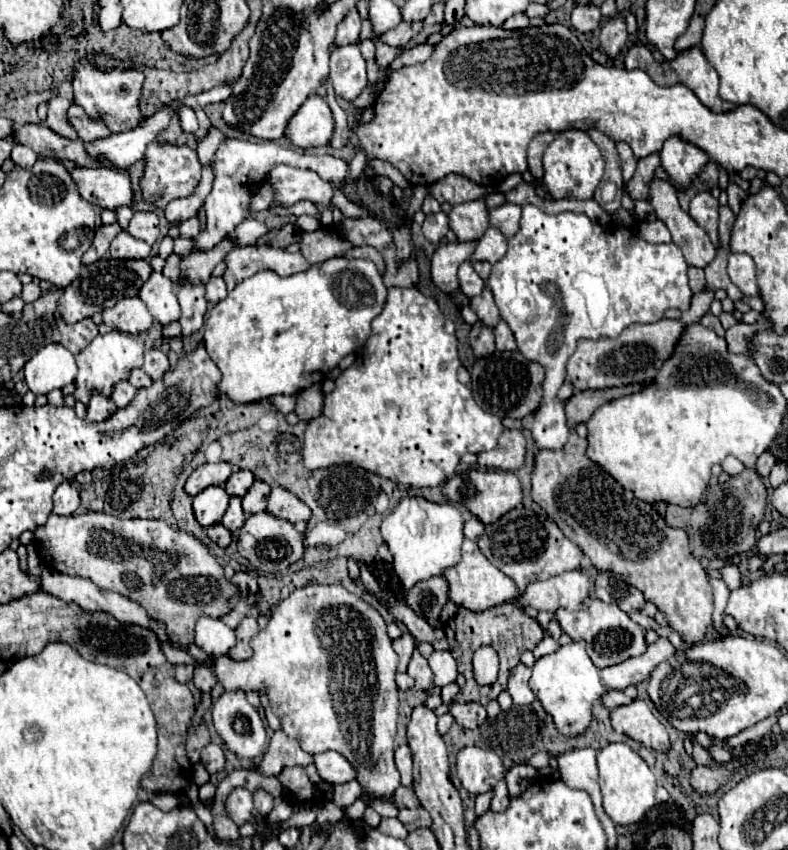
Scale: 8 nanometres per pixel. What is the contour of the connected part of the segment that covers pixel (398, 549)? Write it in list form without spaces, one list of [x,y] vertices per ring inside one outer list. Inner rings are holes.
[[[404,497],[394,511],[384,517],[380,533],[394,555],[394,571],[406,589],[420,579],[442,575],[444,569],[460,561],[460,545],[464,539],[462,525],[462,513],[454,503],[434,503],[424,497]]]

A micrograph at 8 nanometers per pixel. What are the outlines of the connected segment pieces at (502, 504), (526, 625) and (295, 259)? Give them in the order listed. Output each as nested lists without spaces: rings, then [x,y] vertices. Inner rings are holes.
[[[470,469],[466,473],[458,473],[444,485],[444,495],[460,505],[466,505],[482,523],[494,523],[504,513],[512,511],[522,503],[522,485],[512,471],[478,471]]]
[[[502,603],[498,607],[492,607],[492,609],[486,609],[480,613],[472,613],[472,611],[460,607],[456,617],[447,622],[444,631],[446,631],[449,650],[458,663],[458,672],[466,678],[466,684],[461,688],[454,702],[468,703],[473,701],[482,703],[482,705],[488,705],[492,699],[498,697],[500,691],[506,689],[508,673],[520,662],[520,654],[525,650],[532,651],[536,647],[536,643],[546,635],[544,629],[540,627],[540,623],[536,619],[528,617],[518,603]],[[482,645],[494,647],[500,655],[500,673],[498,673],[496,683],[492,683],[492,685],[478,685],[472,673],[466,675],[466,673],[462,673],[462,670],[460,672],[460,669],[472,669],[472,651],[476,651]],[[464,660],[469,660],[470,663],[464,663]],[[460,665],[470,665],[470,667],[460,667]]]
[[[246,245],[234,247],[226,257],[226,271],[222,279],[232,291],[240,281],[252,277],[258,271],[272,269],[278,275],[292,275],[298,271],[306,271],[310,263],[302,257],[302,253],[288,253],[286,249],[274,249],[270,245]]]

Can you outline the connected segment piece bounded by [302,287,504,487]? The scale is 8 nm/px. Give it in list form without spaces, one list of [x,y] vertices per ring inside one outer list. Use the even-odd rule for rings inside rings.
[[[390,287],[388,289],[386,307],[372,321],[372,335],[370,335],[368,343],[364,345],[362,353],[358,353],[356,363],[352,367],[348,367],[346,371],[342,371],[342,375],[336,379],[334,391],[330,395],[326,395],[322,415],[316,417],[316,419],[312,419],[308,423],[308,427],[306,427],[302,457],[304,457],[304,465],[308,469],[320,469],[320,467],[330,467],[330,465],[340,465],[340,463],[354,463],[354,465],[370,471],[370,473],[378,473],[380,477],[386,477],[386,479],[396,481],[396,483],[402,483],[402,485],[410,485],[410,487],[436,487],[436,485],[444,483],[448,477],[455,474],[456,465],[458,465],[460,457],[466,451],[468,453],[480,453],[480,451],[488,451],[488,449],[492,449],[496,445],[500,433],[504,431],[504,425],[492,413],[482,411],[476,405],[476,401],[472,397],[472,391],[458,381],[456,373],[458,373],[458,367],[460,367],[460,357],[458,357],[458,351],[456,351],[456,337],[454,335],[448,335],[444,331],[444,323],[446,323],[446,317],[442,315],[442,311],[436,305],[436,301],[430,299],[430,297],[424,297],[416,287],[410,287],[410,289]]]

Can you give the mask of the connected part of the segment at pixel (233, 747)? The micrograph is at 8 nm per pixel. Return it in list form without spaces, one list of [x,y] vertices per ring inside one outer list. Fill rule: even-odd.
[[[244,691],[222,693],[222,697],[212,707],[212,717],[214,717],[214,729],[220,735],[220,739],[226,743],[226,749],[230,749],[238,757],[258,757],[264,751],[266,729],[256,707],[248,703]]]

